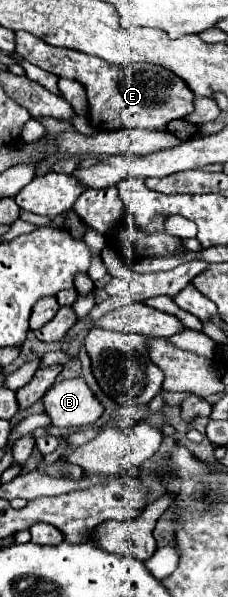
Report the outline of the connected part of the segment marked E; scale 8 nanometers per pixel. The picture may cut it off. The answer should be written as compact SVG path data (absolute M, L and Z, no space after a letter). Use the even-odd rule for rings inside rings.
M16 34L16 54L24 60L56 74L58 78L70 78L84 86L90 102L90 124L96 130L118 130L118 128L148 128L160 130L170 120L182 118L192 110L194 94L190 88L170 70L152 64L110 64L98 56L88 56L84 52L54 48L44 40L28 34Z

